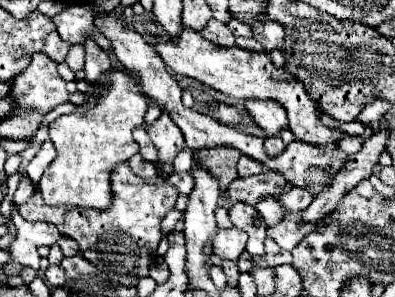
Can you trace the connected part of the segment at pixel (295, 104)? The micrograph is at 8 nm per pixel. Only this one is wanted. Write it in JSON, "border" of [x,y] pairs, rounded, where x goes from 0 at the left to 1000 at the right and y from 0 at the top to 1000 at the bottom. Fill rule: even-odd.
{"border":[[[463,98],[453,131],[403,138],[392,152],[392,165],[408,185],[408,199],[418,205],[418,219],[448,253],[468,253],[494,273],[509,273],[595,333],[691,333],[691,340],[701,340],[727,374],[732,434],[752,475],[787,481],[787,488],[803,488],[818,502],[848,502],[858,488],[858,475],[873,461],[868,441],[818,421],[818,407],[808,401],[813,367],[808,367],[803,340],[777,320],[777,306],[767,300],[767,279],[747,253],[737,253],[722,232],[696,226],[676,178],[625,172],[625,165],[605,165],[605,158],[570,165],[570,158],[554,158],[554,152],[514,131],[509,111],[484,104],[484,98]]]}

